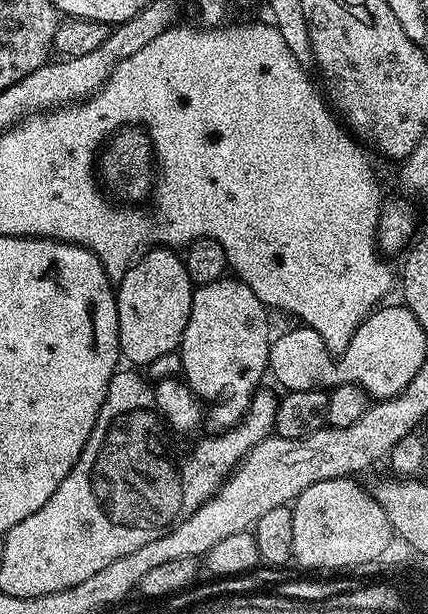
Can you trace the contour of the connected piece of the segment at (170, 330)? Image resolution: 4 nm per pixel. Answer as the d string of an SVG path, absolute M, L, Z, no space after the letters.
M151 246L141 253L135 259L134 263L130 265L130 268L124 274L122 280L117 281L116 295L118 297L118 351L121 359L126 360L127 365L138 366L134 364L141 364L141 366L147 366L154 362L156 358L161 358L164 354L169 352L177 352L182 347L182 339L184 338L184 330L188 326L188 314L192 314L192 298L194 297L194 289L196 285L188 278L188 270L186 269L185 259L175 249L167 248L165 246Z

